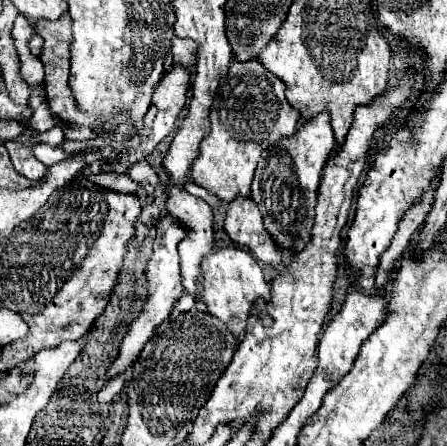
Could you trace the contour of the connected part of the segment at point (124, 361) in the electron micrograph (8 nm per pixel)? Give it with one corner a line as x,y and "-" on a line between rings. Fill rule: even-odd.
166,215
156,223
156,239
154,239
154,253
144,269
146,273
146,283
148,283
148,293
146,293
146,303
142,307
142,313
128,325
128,331
120,343
120,351
118,357
114,359
114,363
110,365
110,369
106,371
106,379
112,379
116,375
122,375
126,369
130,369
134,365
134,361
140,357
142,347
154,337
156,327
170,315
174,303
180,299
182,295
182,283
180,283
180,265
178,265
178,241
182,241
182,237
186,235
186,231
178,225
178,221
172,221
174,217

